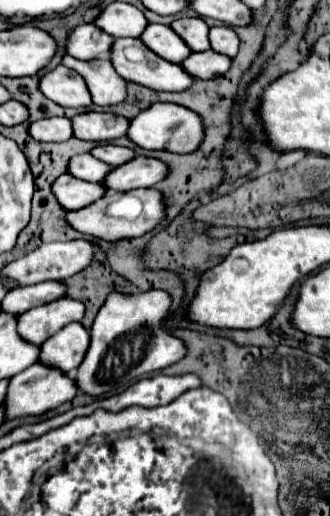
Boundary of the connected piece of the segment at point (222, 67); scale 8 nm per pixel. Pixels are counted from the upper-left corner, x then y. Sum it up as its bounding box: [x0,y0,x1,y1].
[180,49,232,79]

